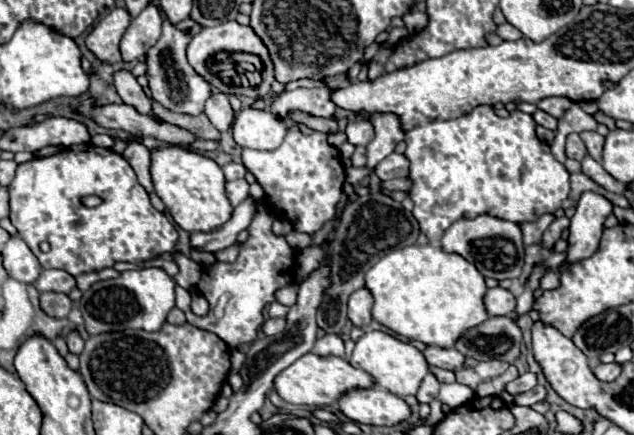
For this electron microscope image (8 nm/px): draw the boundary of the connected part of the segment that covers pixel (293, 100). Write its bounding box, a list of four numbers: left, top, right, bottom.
[271,86,337,118]

